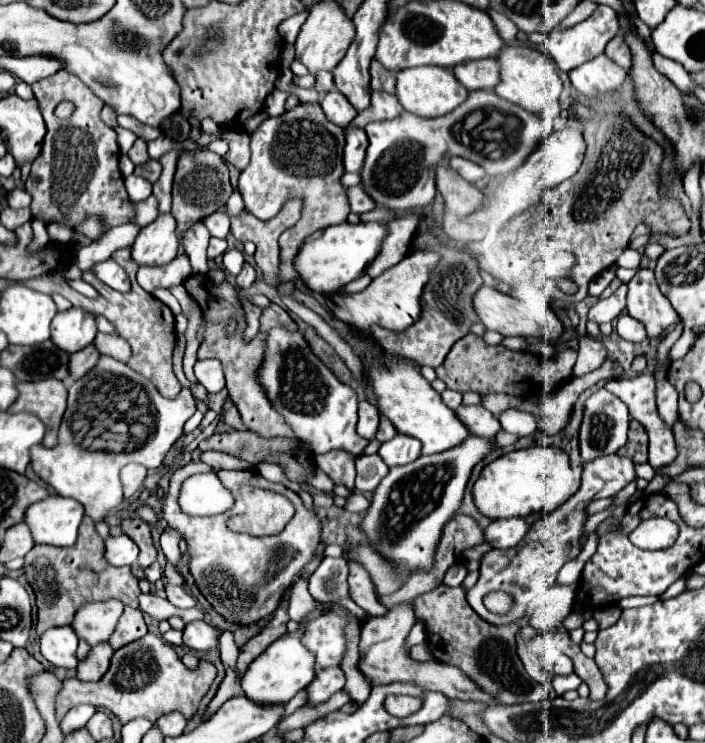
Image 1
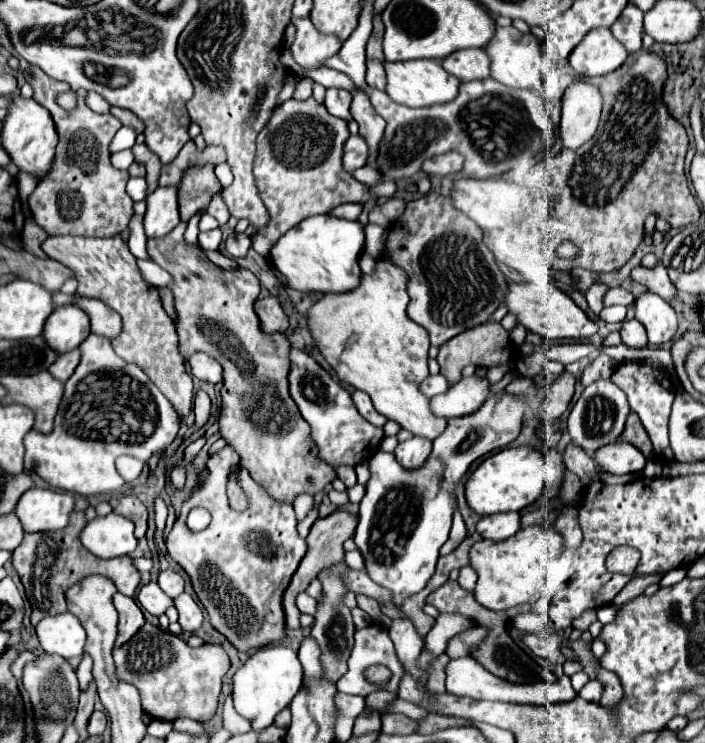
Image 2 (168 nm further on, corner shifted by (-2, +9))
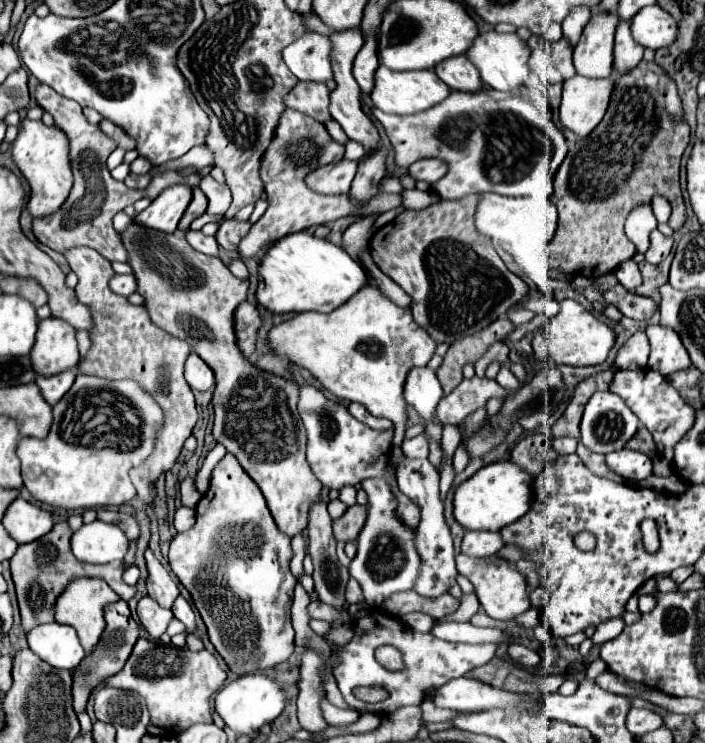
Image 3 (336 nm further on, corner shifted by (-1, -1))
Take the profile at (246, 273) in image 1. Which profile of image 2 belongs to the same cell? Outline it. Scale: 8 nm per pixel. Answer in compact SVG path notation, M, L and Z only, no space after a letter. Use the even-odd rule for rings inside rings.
M229 233L225 239L225 249L233 259L245 257L249 247L251 247L251 239L245 233Z

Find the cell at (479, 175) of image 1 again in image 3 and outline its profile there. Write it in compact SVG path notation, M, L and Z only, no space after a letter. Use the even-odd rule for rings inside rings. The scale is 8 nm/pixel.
M422 159L412 163L412 167L408 167L408 173L416 179L416 181L426 181L426 183L436 183L446 175L448 167L444 161L440 159Z

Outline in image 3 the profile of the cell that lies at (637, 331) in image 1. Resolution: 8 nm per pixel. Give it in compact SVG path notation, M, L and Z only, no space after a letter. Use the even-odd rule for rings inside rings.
M638 331L638 333L634 333L634 335L618 349L614 367L616 367L616 369L640 369L640 367L646 367L648 353L650 353L648 337L644 335L644 331Z

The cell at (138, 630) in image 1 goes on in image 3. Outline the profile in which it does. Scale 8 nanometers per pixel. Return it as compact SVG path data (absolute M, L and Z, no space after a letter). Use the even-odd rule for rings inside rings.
M120 599L120 601L112 603L112 605L108 605L108 607L104 609L104 619L106 619L106 631L104 631L104 639L100 639L100 647L96 647L96 651L92 651L92 655L86 655L86 657L82 659L82 665L74 671L72 695L74 695L74 709L76 709L76 713L86 709L86 701L88 701L88 697L90 697L90 693L94 691L96 685L100 685L100 683L106 681L108 677L116 675L116 673L124 667L126 659L128 659L130 653L132 653L134 643L136 643L138 637L140 637L140 627L138 627L136 621L132 619L126 601Z

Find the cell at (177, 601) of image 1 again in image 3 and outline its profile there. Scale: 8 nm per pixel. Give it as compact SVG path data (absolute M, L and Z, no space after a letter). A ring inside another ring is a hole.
M146 549L146 567L148 567L148 579L146 579L146 587L148 587L148 595L158 601L162 607L170 609L172 603L176 601L176 597L180 595L176 581L172 579L172 575L160 565L160 561L154 557L154 553L150 549Z

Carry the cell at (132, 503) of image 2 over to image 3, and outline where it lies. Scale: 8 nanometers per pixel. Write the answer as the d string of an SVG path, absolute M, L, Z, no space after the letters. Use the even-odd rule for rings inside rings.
M98 509L98 519L106 521L106 523L114 523L118 525L130 541L136 541L140 537L140 523L134 515L130 513L122 513L122 511L112 511L112 509Z

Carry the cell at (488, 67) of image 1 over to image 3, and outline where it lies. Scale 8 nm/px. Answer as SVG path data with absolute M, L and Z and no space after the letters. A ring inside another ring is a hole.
M466 55L444 59L444 63L438 63L434 71L454 91L478 91L482 87L480 73Z

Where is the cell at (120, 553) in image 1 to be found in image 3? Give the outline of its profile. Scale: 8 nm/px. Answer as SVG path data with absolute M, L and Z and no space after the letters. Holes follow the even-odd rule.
M98 519L82 525L72 535L72 553L76 555L76 559L94 565L122 561L128 553L128 545L130 541L120 527Z

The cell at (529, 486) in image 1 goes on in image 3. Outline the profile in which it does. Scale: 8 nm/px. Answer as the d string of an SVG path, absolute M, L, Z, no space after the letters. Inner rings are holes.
M498 461L482 467L470 479L466 479L454 495L454 517L456 521L472 531L500 531L502 527L524 517L532 505L532 475L520 465Z

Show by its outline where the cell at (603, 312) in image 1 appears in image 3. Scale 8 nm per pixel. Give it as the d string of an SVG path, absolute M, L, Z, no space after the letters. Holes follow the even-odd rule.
M622 285L614 287L612 291L608 291L604 295L604 301L608 305L614 305L618 307L618 311L622 311L624 317L630 317L630 319L650 319L652 313L656 311L656 303L648 297L642 297L642 295L636 295L636 293L628 293Z

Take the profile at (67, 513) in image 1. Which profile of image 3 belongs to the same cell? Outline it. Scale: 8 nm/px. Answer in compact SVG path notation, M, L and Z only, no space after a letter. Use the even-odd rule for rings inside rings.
M18 497L8 507L2 523L4 523L6 531L12 535L12 539L16 539L16 543L20 543L20 545L32 543L32 541L44 537L54 527L54 519L52 519L50 511L40 509L22 497Z

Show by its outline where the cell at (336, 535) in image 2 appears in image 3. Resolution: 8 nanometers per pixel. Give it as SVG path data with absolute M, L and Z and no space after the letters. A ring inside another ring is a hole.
M352 505L340 519L334 521L334 537L344 543L356 541L360 529L364 527L364 521L366 521L366 507Z

